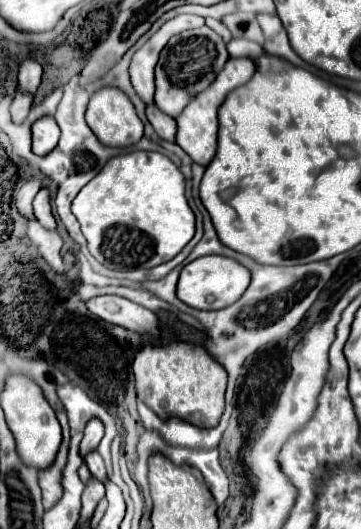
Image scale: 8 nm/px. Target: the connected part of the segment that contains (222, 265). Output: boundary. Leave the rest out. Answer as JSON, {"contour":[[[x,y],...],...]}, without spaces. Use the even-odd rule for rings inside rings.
{"contour":[[[202,256],[186,264],[180,272],[178,298],[196,310],[220,310],[236,302],[250,284],[250,272],[226,256]]]}

